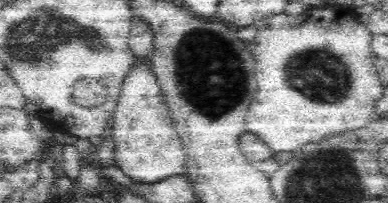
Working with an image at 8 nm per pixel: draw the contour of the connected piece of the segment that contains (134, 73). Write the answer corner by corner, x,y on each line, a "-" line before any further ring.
132,18
128,46
136,57
128,75
121,83
121,93
112,117
115,167
136,183
157,183
171,176
185,173
186,152
174,128
164,93
148,62
154,50
154,33
141,18

